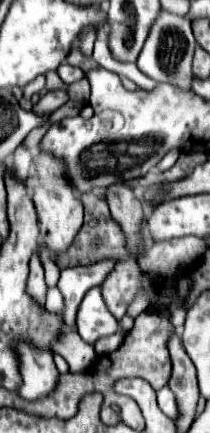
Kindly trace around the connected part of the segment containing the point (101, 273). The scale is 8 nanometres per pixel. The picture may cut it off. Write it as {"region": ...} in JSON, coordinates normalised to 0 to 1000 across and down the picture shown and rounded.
{"region":[[[490,596],[452,610],[319,614],[290,624],[290,642],[281,642],[271,661],[310,688],[300,734],[329,758],[357,753],[357,725],[367,725],[367,711],[376,711],[405,674],[443,661],[471,661],[471,651],[519,637],[519,624],[538,624],[548,610],[557,610],[548,596]]]}

